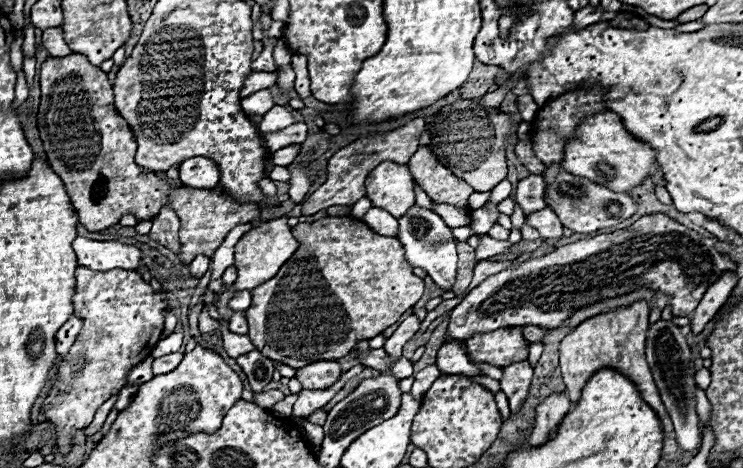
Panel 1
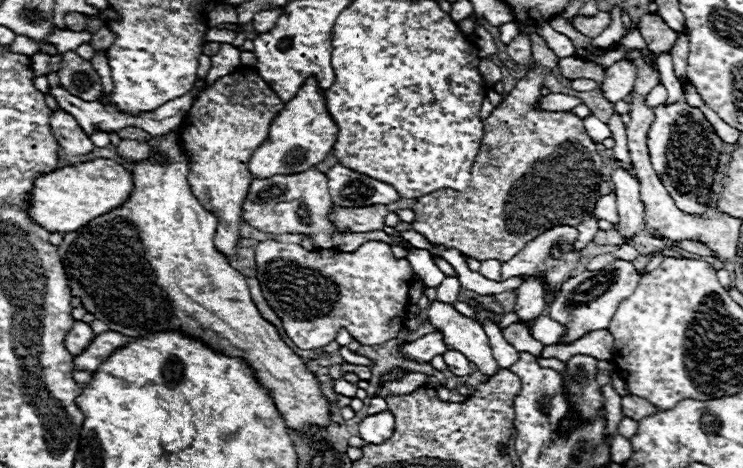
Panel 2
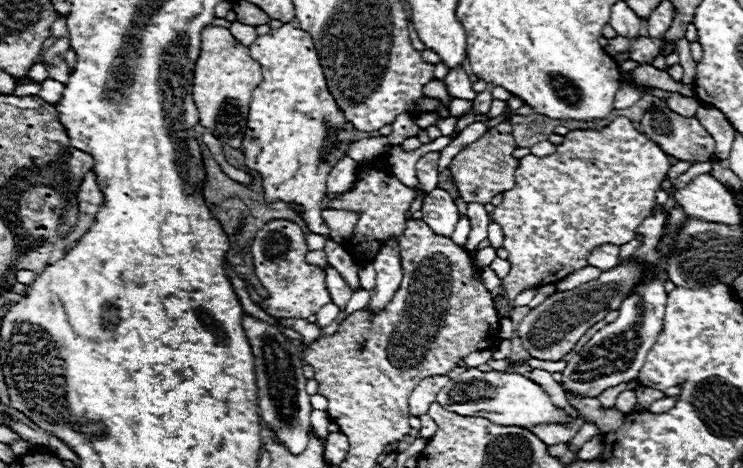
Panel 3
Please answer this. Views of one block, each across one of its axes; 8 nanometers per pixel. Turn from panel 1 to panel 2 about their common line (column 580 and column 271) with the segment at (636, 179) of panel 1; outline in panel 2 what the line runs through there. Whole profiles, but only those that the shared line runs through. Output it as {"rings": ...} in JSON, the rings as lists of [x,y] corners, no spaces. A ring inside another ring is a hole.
{"rings":[[[308,78],[298,94],[280,110],[280,114],[272,120],[266,138],[268,144],[262,144],[248,164],[248,170],[254,178],[264,180],[276,174],[298,174],[310,170],[330,154],[336,140],[336,124],[326,110],[322,94],[324,92],[318,88],[318,82]]]}

